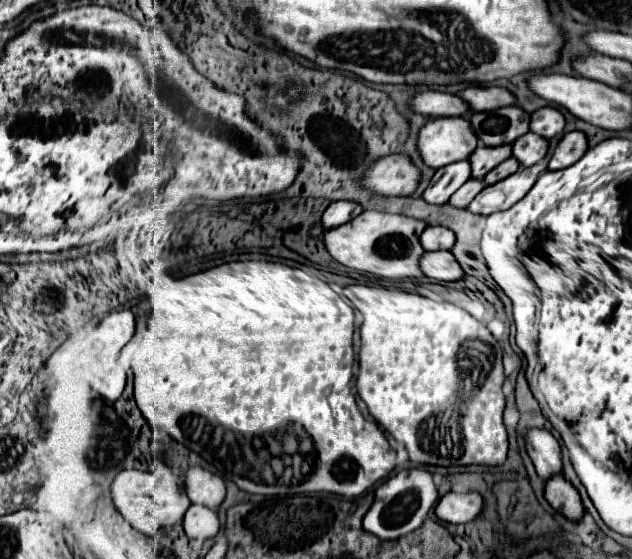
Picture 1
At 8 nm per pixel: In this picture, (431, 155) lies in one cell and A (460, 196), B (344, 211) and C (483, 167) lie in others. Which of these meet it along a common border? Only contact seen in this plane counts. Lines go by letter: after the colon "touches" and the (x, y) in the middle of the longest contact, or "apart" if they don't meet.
A: apart
B: apart
C: touches (472, 151)

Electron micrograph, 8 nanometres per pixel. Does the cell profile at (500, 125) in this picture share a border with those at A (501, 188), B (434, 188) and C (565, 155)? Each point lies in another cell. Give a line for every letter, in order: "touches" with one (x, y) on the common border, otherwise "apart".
A: apart
B: apart
C: apart

